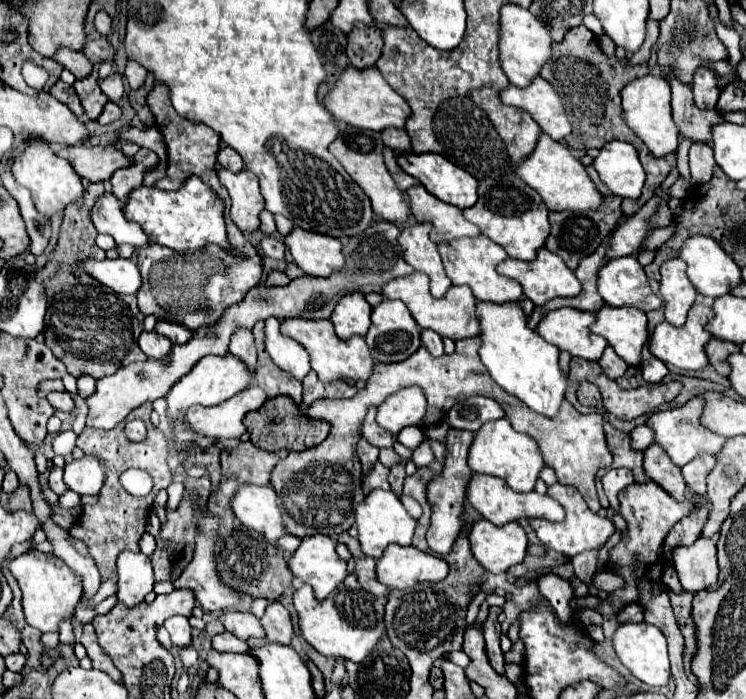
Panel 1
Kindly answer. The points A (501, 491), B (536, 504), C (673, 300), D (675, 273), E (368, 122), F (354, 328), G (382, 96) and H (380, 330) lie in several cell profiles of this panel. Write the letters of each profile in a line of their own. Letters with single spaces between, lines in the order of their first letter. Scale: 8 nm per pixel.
A B
C D
E G
F
H

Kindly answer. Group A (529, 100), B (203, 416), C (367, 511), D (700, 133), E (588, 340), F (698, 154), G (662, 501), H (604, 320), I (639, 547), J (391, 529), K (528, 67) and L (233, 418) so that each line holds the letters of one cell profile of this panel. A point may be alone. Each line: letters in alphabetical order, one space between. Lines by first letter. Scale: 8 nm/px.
A
B L
C J
D
E
F
G I
H
K

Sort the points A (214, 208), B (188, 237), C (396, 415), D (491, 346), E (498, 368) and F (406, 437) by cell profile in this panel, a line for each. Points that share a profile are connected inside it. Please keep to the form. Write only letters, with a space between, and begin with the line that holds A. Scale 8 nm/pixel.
A B
C
D E
F

